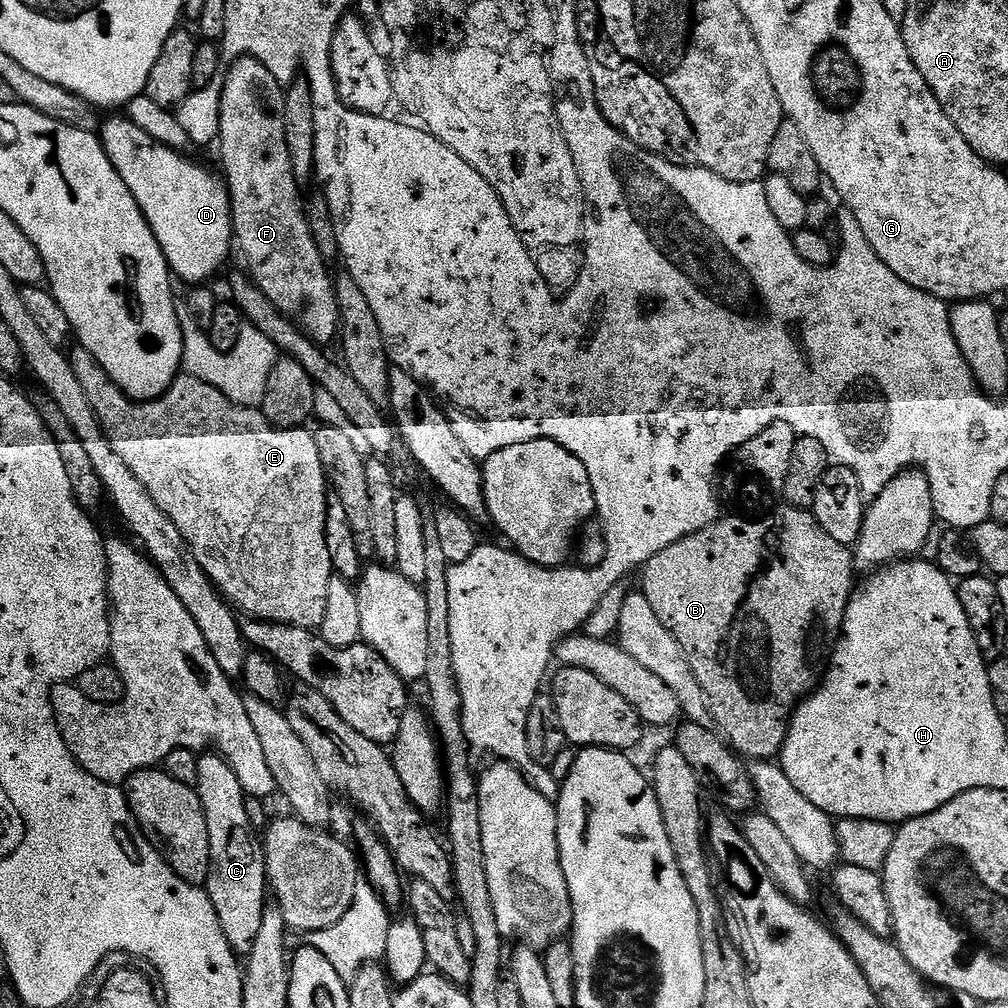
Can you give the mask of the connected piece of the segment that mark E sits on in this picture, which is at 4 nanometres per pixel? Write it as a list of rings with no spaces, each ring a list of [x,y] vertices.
[[[79,346],[73,347],[73,349],[73,352],[67,353],[68,361],[72,364],[79,385],[82,386],[82,394],[86,394],[86,399],[98,418],[100,428],[106,434],[110,446],[114,446],[114,454],[118,454],[118,458],[122,458],[122,462],[126,462],[126,466],[134,474],[134,478],[138,478],[138,482],[146,488],[150,498],[158,504],[158,510],[162,510],[162,514],[166,514],[166,518],[170,518],[170,522],[174,522],[174,526],[178,526],[178,530],[182,532],[182,538],[186,538],[194,558],[198,558],[202,570],[211,578],[213,584],[241,613],[244,611],[244,614],[249,617],[269,624],[293,624],[299,628],[319,629],[322,618],[326,614],[326,589],[330,586],[334,573],[330,562],[330,549],[326,546],[326,506],[330,485],[324,473],[322,458],[318,458],[315,435],[311,431],[307,432],[309,429],[304,426],[276,428],[267,420],[259,407],[247,408],[241,404],[235,404],[233,400],[226,398],[226,394],[214,390],[214,386],[187,374],[177,376],[174,383],[156,400],[143,402],[131,400],[110,379],[106,370],[102,370],[102,366],[98,366],[94,354],[90,354]]]

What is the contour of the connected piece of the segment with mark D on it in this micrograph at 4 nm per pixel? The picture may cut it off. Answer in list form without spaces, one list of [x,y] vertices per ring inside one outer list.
[[[120,120],[103,121],[102,127],[99,129],[98,135],[101,142],[104,143],[105,148],[108,149],[108,157],[114,166],[114,170],[118,170],[118,174],[122,178],[122,182],[126,182],[126,186],[130,186],[130,194],[134,194],[134,198],[138,202],[138,206],[142,210],[142,214],[146,218],[146,222],[150,226],[150,230],[154,234],[154,238],[158,242],[158,246],[162,250],[162,254],[166,258],[168,267],[177,281],[185,280],[185,285],[200,286],[223,266],[228,260],[228,255],[234,252],[234,237],[232,234],[232,198],[228,195],[228,189],[225,181],[218,178],[208,168],[203,168],[200,164],[195,164],[190,157],[184,156],[188,154],[181,154],[177,149],[167,148],[162,142],[158,142],[154,138],[150,138],[150,134],[146,134],[146,130],[138,130],[138,126],[134,122],[123,124]]]

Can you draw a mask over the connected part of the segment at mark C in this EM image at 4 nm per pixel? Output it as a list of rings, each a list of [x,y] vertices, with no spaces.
[[[218,754],[199,757],[195,789],[206,814],[206,830],[210,834],[210,870],[206,891],[210,902],[214,902],[226,942],[230,942],[237,957],[244,958],[250,950],[254,950],[266,907],[264,895],[267,897],[270,892],[268,871],[264,865],[264,845],[246,814],[248,797],[242,790],[242,782],[238,782],[238,774],[234,774],[234,770],[230,770]]]

